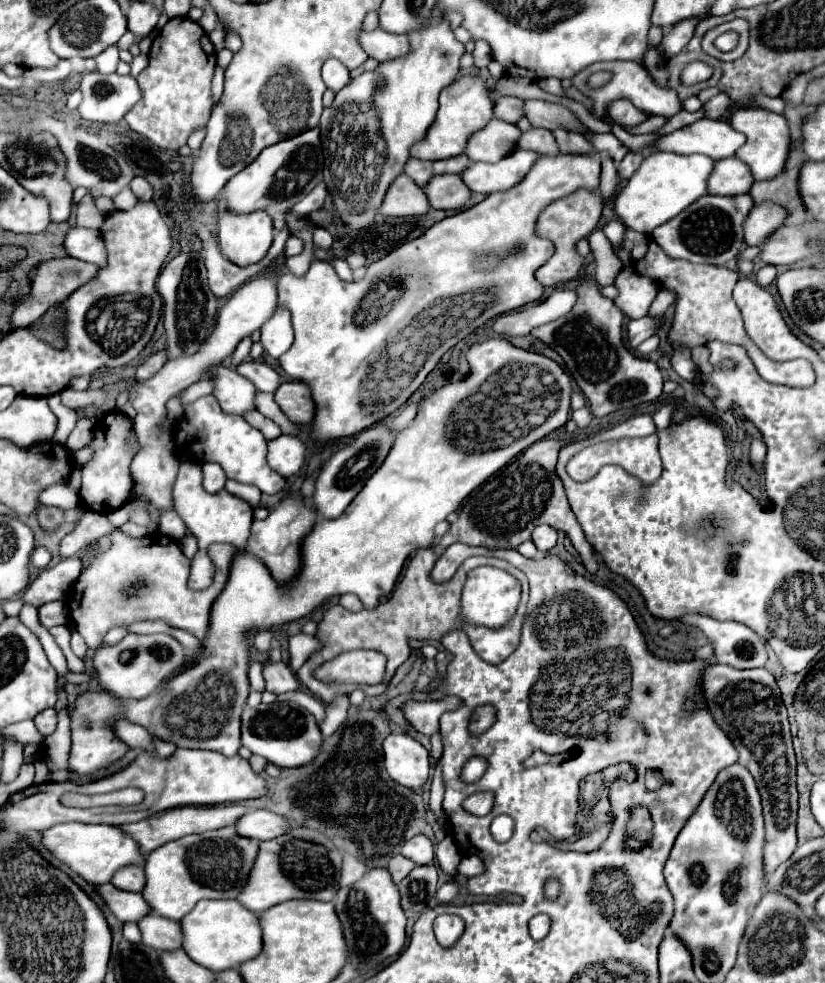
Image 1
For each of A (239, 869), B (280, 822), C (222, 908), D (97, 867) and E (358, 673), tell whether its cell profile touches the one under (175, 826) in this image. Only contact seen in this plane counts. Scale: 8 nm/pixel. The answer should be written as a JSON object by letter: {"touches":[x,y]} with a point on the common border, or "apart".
{"A":{"touches":[190,834]},"B":{"touches":[242,817]},"C":"apart","D":{"touches":[133,839]},"E":"apart"}

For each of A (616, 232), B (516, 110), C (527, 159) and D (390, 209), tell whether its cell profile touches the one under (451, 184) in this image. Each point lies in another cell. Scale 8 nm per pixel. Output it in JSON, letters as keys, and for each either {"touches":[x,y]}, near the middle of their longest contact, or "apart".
{"A":"apart","B":"apart","C":{"touches":[465,183]},"D":{"touches":[427,197]}}

